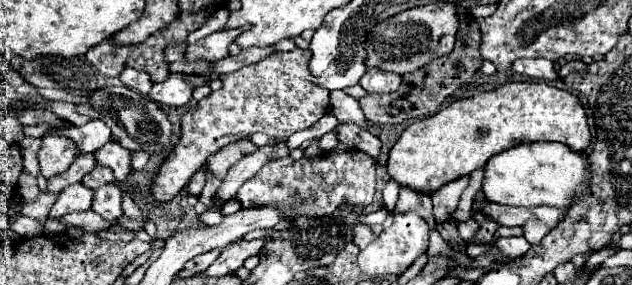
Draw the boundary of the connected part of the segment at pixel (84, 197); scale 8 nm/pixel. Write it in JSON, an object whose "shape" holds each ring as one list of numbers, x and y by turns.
{"shape":[[75,183,75,185,69,185,67,189,63,189,59,193,51,213,49,213,49,223,45,223,45,231,47,233,61,233,63,227,57,225,55,221,65,213,91,209,91,199,93,199,93,191,87,189,83,183]]}

